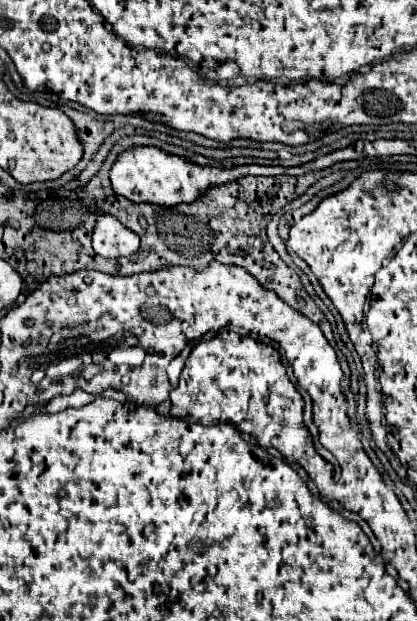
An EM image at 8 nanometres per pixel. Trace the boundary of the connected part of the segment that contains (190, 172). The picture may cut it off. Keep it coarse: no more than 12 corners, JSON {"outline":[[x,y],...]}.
{"outline":[[131,146],[109,172],[131,202],[175,206],[207,186],[289,168],[199,166],[155,146]]}

